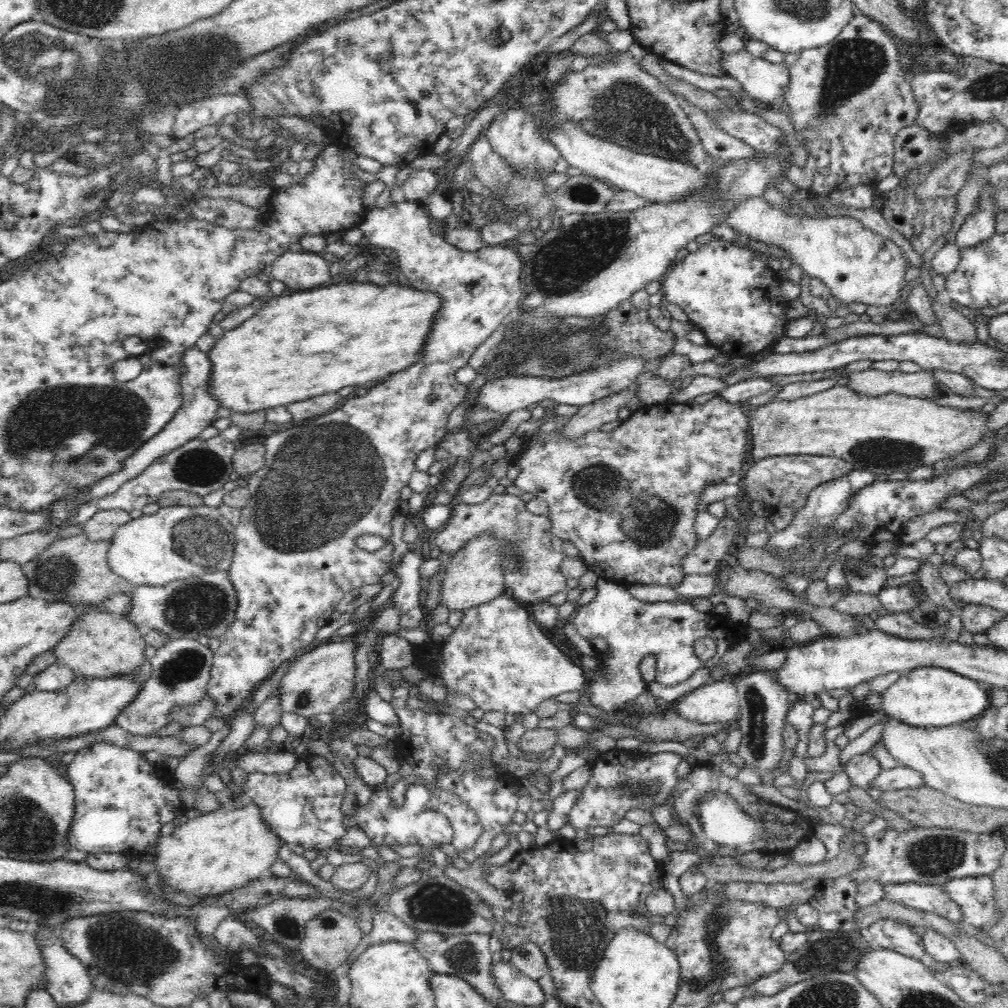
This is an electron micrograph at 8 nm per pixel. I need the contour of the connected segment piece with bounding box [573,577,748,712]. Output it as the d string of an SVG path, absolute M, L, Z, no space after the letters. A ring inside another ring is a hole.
M598 577L596 586L598 589L597 595L590 603L580 607L576 612L576 617L573 619L573 625L578 634L582 638L586 638L595 648L602 667L602 672L594 671L589 674L589 681L584 691L587 692L588 700L592 703L592 706L601 708L606 712L618 710L624 704L633 702L647 688L639 667L640 661L644 657L650 654L655 656L657 662L656 681L662 686L676 686L676 684L688 680L700 668L715 667L728 650L746 640L745 630L748 625L738 625L732 622L729 617L716 615L714 612L702 613L694 605L680 601L642 601L635 598L628 591L626 584L616 583L602 577ZM704 636L712 638L717 646L716 654L707 661L701 661L696 652L694 652L694 642L704 638Z

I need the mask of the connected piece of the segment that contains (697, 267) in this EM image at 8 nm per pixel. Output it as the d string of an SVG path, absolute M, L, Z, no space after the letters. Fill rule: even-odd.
M719 237L706 244L697 244L698 250L688 252L685 259L674 262L672 268L661 279L661 291L669 303L678 304L688 316L688 322L700 328L708 340L722 353L730 357L752 354L766 347L774 348L775 342L785 335L786 311L790 305L780 294L780 285L784 281L781 272L776 272L767 265L765 255L726 241Z

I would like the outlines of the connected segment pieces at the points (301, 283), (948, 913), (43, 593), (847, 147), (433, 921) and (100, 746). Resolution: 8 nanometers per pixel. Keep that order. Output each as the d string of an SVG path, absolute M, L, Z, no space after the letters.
M288 251L270 265L270 276L283 282L288 288L304 291L335 281L335 277L330 274L330 265L322 257L322 253Z
M914 882L882 884L886 900L912 909L938 914L954 923L962 922L969 926L962 917L960 907L950 899L940 886L924 885Z
M86 534L54 541L34 560L21 565L28 579L28 592L32 598L70 604L100 604L114 594L131 594L134 586L116 575L108 564L111 541L92 541Z
M866 15L854 16L840 33L827 46L786 54L786 62L783 62L790 73L784 105L791 108L788 117L796 138L802 142L809 154L805 167L798 167L792 162L784 164L784 176L798 189L806 189L814 196L827 196L854 188L858 184L876 189L877 184L893 172L895 140L898 133L903 128L915 124L919 111L911 83L906 81L907 71L898 61L897 45L892 36L886 34L882 24Z
M441 875L418 880L414 884L394 890L388 900L389 909L409 928L423 932L440 932L445 936L457 934L497 934L499 923L494 920L490 906L480 896L460 884Z
M98 742L68 759L67 781L75 792L75 813L68 829L69 848L88 853L135 853L159 842L160 828L180 814L179 790L154 773L143 753Z

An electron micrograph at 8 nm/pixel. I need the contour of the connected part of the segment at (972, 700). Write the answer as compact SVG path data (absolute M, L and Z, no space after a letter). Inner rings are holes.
M923 667L902 671L900 678L881 695L881 710L904 724L916 727L942 727L972 720L988 709L989 690L978 682L952 671Z

